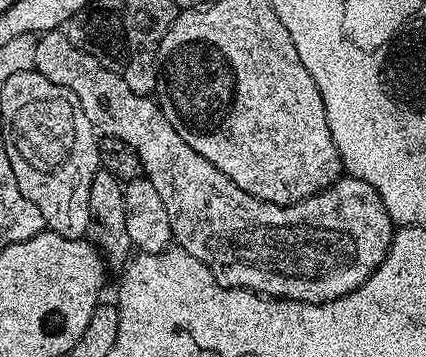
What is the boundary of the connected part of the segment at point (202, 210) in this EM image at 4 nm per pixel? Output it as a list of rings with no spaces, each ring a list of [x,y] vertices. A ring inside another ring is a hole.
[[[57,30],[43,33],[36,42],[34,62],[36,63],[35,71],[50,78],[50,82],[54,82],[58,86],[66,86],[71,92],[78,94],[78,98],[82,102],[82,110],[86,110],[86,118],[90,118],[92,127],[96,129],[97,133],[122,138],[122,142],[126,142],[126,146],[130,146],[134,150],[134,154],[138,154],[144,167],[144,176],[152,183],[154,190],[158,190],[158,194],[166,206],[166,214],[170,214],[170,226],[175,243],[186,249],[194,258],[198,258],[198,262],[202,262],[207,268],[210,268],[223,288],[244,288],[247,292],[259,292],[261,296],[278,300],[297,300],[303,304],[325,304],[334,298],[342,298],[346,294],[358,290],[358,286],[362,286],[362,282],[366,282],[366,278],[370,278],[370,274],[374,274],[374,270],[386,258],[388,247],[392,244],[394,225],[386,210],[384,200],[378,194],[378,190],[374,190],[374,186],[370,186],[370,182],[362,182],[357,176],[344,174],[331,188],[324,188],[321,192],[316,192],[298,204],[283,205],[262,202],[258,198],[246,194],[246,190],[238,190],[238,186],[234,186],[234,182],[230,182],[230,178],[226,178],[226,174],[222,174],[222,170],[218,170],[218,166],[206,162],[206,158],[202,158],[202,154],[190,150],[190,146],[186,146],[186,142],[182,142],[178,130],[174,130],[174,126],[170,126],[170,122],[166,122],[159,103],[152,96],[134,94],[134,90],[130,90],[130,86],[126,86],[126,82],[121,76],[106,70],[106,66],[102,66],[98,62],[98,58],[86,54],[86,50],[74,46],[74,42],[70,42],[67,31]]]

